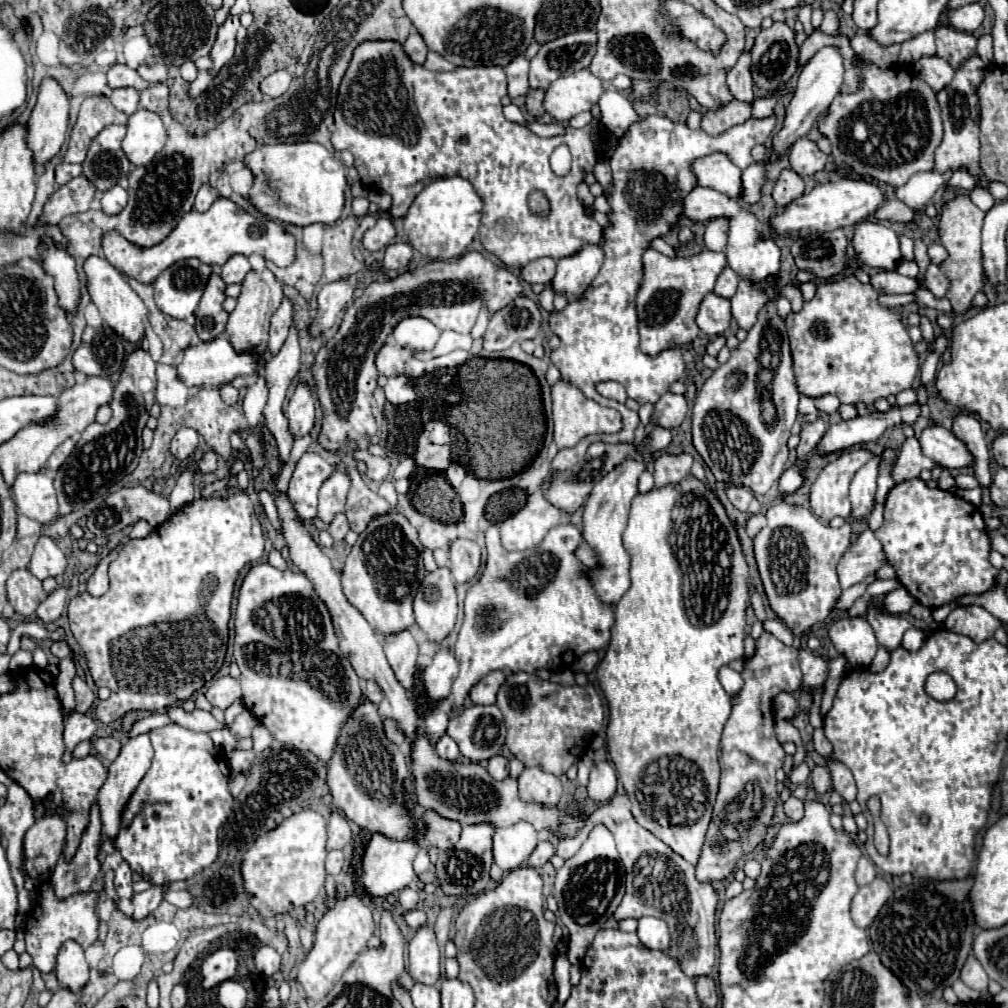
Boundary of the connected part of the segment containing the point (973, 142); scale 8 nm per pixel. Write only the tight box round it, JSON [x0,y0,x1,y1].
[935,54,987,176]

